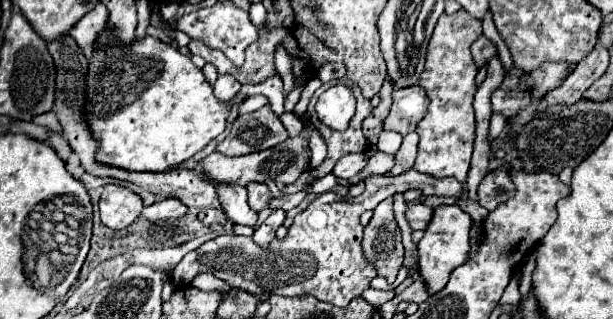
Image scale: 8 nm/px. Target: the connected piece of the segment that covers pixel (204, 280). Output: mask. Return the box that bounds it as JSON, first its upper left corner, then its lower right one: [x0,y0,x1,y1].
[191,273,235,299]

